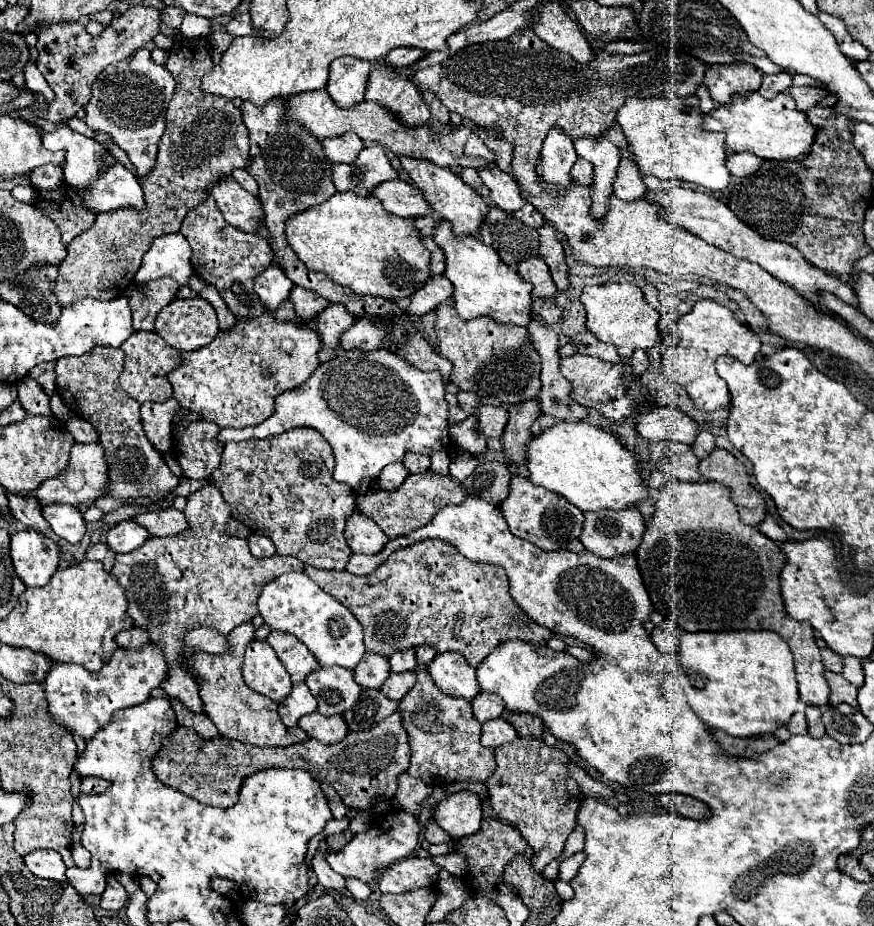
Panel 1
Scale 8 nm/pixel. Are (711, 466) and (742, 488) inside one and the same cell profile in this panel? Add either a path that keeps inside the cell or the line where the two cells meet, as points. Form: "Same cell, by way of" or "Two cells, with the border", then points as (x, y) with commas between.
Same cell, by way of (728, 474)

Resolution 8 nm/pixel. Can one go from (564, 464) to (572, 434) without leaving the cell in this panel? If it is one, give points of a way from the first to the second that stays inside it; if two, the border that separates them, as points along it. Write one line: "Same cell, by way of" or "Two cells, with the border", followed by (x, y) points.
Same cell, by way of (570, 449)

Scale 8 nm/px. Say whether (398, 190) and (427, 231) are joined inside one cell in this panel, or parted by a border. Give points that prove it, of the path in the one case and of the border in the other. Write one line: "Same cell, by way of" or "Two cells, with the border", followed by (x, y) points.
Two cells, with the border (414, 220), (419, 219), (420, 217), (425, 217), (426, 215), (432, 214), (433, 212)

